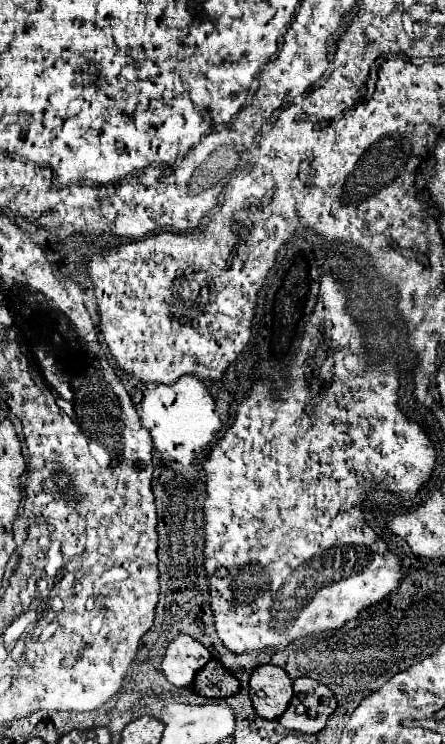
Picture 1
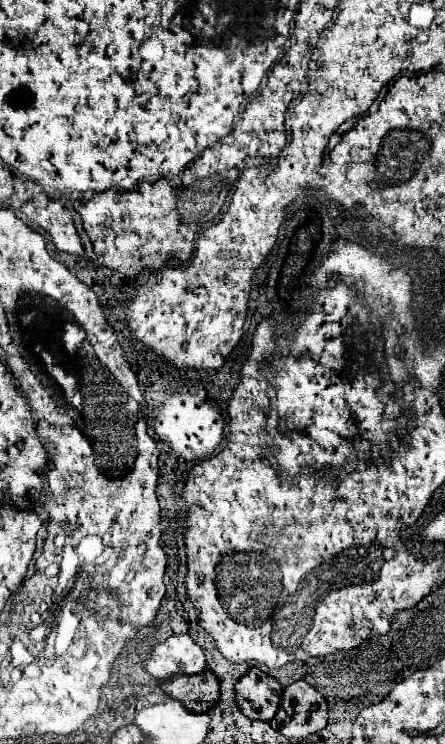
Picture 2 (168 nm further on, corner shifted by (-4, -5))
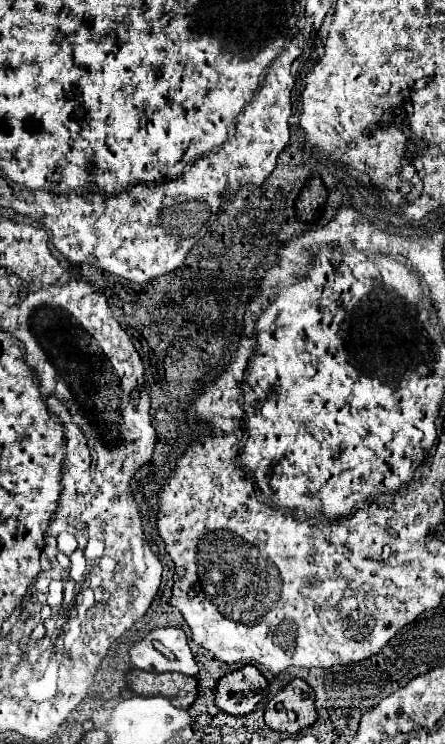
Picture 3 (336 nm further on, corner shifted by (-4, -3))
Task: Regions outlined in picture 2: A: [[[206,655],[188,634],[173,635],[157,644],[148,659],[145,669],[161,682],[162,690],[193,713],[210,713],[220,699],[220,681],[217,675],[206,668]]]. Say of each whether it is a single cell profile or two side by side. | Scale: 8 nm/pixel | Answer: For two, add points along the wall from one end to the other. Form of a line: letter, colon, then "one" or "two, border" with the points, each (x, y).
A: two, border (206, 670), (198, 673), (177, 674), (161, 682)

